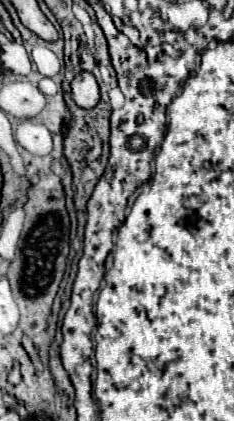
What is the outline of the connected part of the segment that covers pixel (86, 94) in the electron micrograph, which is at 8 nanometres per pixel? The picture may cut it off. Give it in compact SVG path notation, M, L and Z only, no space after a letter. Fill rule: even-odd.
M89 71L77 73L73 83L71 83L71 89L73 89L73 101L79 107L91 109L99 103L99 85Z

